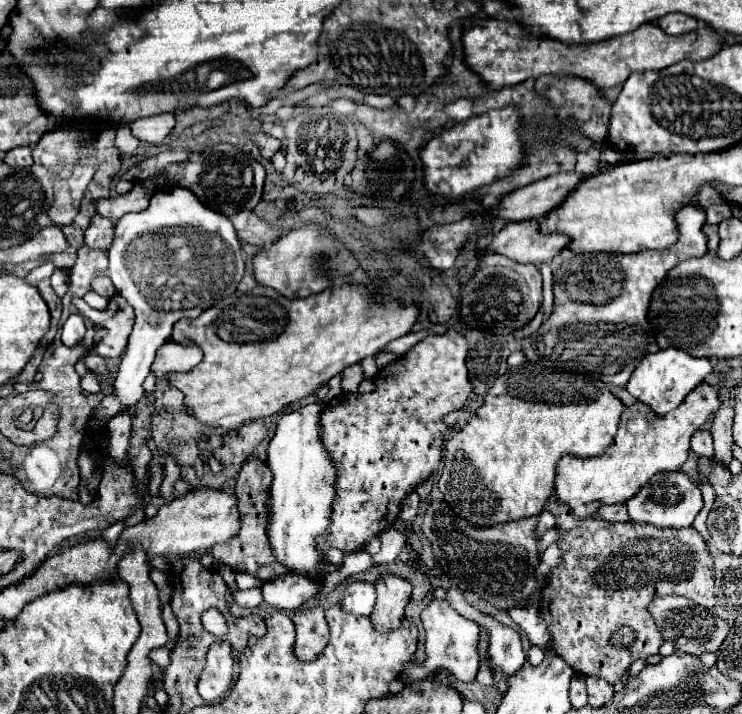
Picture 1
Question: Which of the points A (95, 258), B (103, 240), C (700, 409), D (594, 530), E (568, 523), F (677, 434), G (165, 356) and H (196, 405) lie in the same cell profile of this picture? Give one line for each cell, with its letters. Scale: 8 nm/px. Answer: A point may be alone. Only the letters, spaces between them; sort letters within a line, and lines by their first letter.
A
B
C F
D E
G
H

